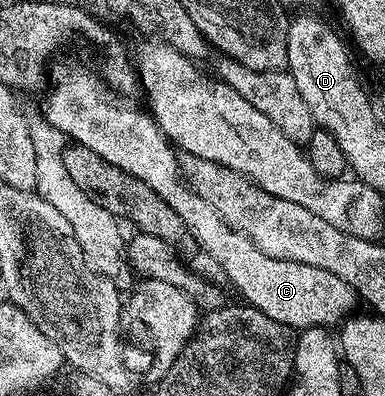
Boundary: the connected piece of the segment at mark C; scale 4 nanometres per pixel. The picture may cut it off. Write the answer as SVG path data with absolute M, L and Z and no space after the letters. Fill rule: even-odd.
M71 67L64 73L60 83L48 93L45 117L49 125L59 127L68 140L74 141L80 147L93 149L93 153L97 153L97 157L105 157L109 165L117 165L125 173L136 175L141 181L145 181L145 185L149 185L149 189L153 189L153 193L157 193L157 197L165 200L185 221L190 238L192 240L195 238L199 242L196 243L198 250L209 253L209 257L213 257L213 261L221 265L226 282L228 284L231 282L255 306L252 308L258 314L265 314L292 329L318 326L330 328L331 323L337 322L338 324L346 320L356 310L356 289L341 277L337 277L337 273L329 273L325 269L319 269L317 265L269 257L261 253L261 249L257 249L257 245L253 245L249 237L245 237L240 231L235 231L230 227L219 216L217 209L213 209L177 174L177 159L175 163L175 155L170 151L172 148L169 146L169 141L160 131L152 116L146 110L138 111L137 108L130 107L127 103L119 103L118 98L120 99L120 96L108 86L102 74L94 75L85 67Z

